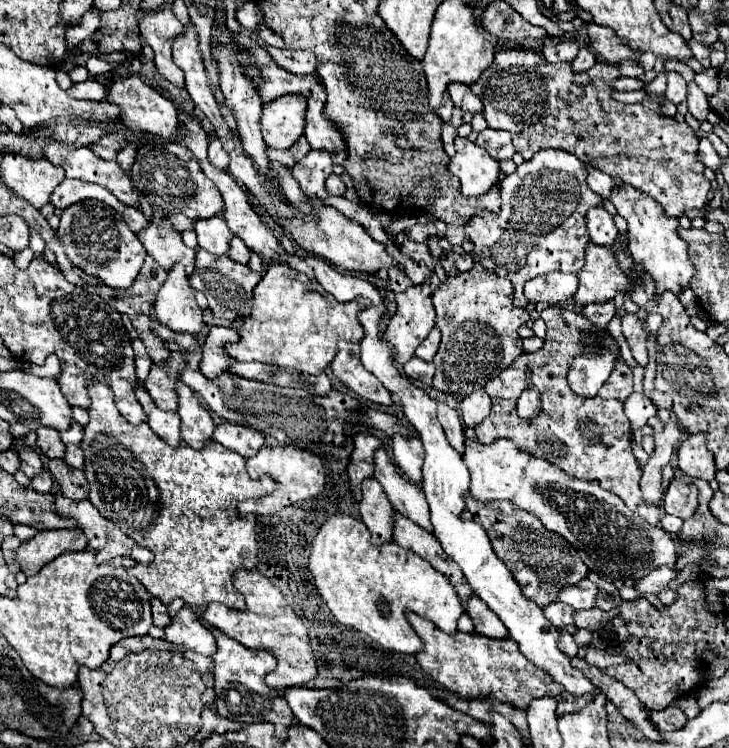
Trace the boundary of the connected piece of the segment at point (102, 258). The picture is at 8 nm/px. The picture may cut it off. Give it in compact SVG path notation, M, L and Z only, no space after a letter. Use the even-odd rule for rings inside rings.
M85 200L63 210L57 238L63 242L65 254L73 266L81 268L89 276L99 278L109 288L129 288L147 256L145 248L129 230L123 216L97 200Z

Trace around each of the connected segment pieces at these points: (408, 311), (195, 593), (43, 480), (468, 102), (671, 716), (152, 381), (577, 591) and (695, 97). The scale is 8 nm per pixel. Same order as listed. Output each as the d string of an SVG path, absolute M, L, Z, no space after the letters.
M429 282L421 286L411 286L409 290L397 294L395 300L397 312L389 320L383 338L395 348L395 360L403 366L409 358L413 358L415 348L427 338L427 334L435 326L431 286Z
M99 382L89 384L91 422L85 426L83 450L85 450L85 476L91 484L89 502L99 510L99 514L121 528L139 546L151 550L155 560L149 566L133 566L133 574L151 596L159 598L165 606L173 598L183 598L189 606L207 606L211 602L225 602L235 610L245 610L243 596L233 586L235 570L253 570L259 564L259 540L257 540L257 520L245 520L237 512L237 504L249 498L265 496L275 489L275 481L264 476L262 479L249 478L245 470L245 458L233 450L225 450L217 442L209 442L203 450L193 450L189 446L179 446L173 450L163 442L147 424L131 426L117 410L113 392Z
M39 472L33 480L31 480L31 486L33 486L33 490L37 490L37 492L49 492L51 490L51 486L53 486L53 478L51 478L51 474L49 472Z
M453 82L453 84L447 88L447 92L449 92L453 104L455 104L457 108L461 108L463 112L473 112L473 114L483 112L483 104L481 104L481 100L471 92L469 86Z
M669 706L669 710L663 710L663 712L649 712L649 716L653 718L653 724L657 726L657 730L661 732L677 730L687 722L687 718L675 706Z
M151 366L149 378L143 382L143 386L161 410L175 412L179 404L177 382L179 382L179 376L169 376L167 366Z
M585 578L573 586L565 586L557 592L557 600L575 608L575 610L581 610L581 608L593 608L593 602L595 602L595 594L597 594L597 588L595 584Z
M689 82L687 84L687 106L689 106L689 112L699 120L703 122L707 112L709 112L709 104L707 104L707 96L703 94L703 90L695 84L695 82Z

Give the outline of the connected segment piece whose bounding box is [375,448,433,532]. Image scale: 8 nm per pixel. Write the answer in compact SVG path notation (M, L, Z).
M381 448L375 454L375 478L379 480L385 494L389 496L393 508L399 514L413 520L417 526L421 526L427 532L433 530L433 526L429 522L429 506L425 502L425 494L421 494L421 488L417 484L413 484L407 478L397 474L385 448Z

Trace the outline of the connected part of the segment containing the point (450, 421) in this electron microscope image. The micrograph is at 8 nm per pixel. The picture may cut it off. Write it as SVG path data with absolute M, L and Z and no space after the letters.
M439 404L439 422L449 438L449 444L459 452L463 454L465 452L465 432L463 432L463 426L461 426L461 420L459 420L459 414L445 406L445 404Z

